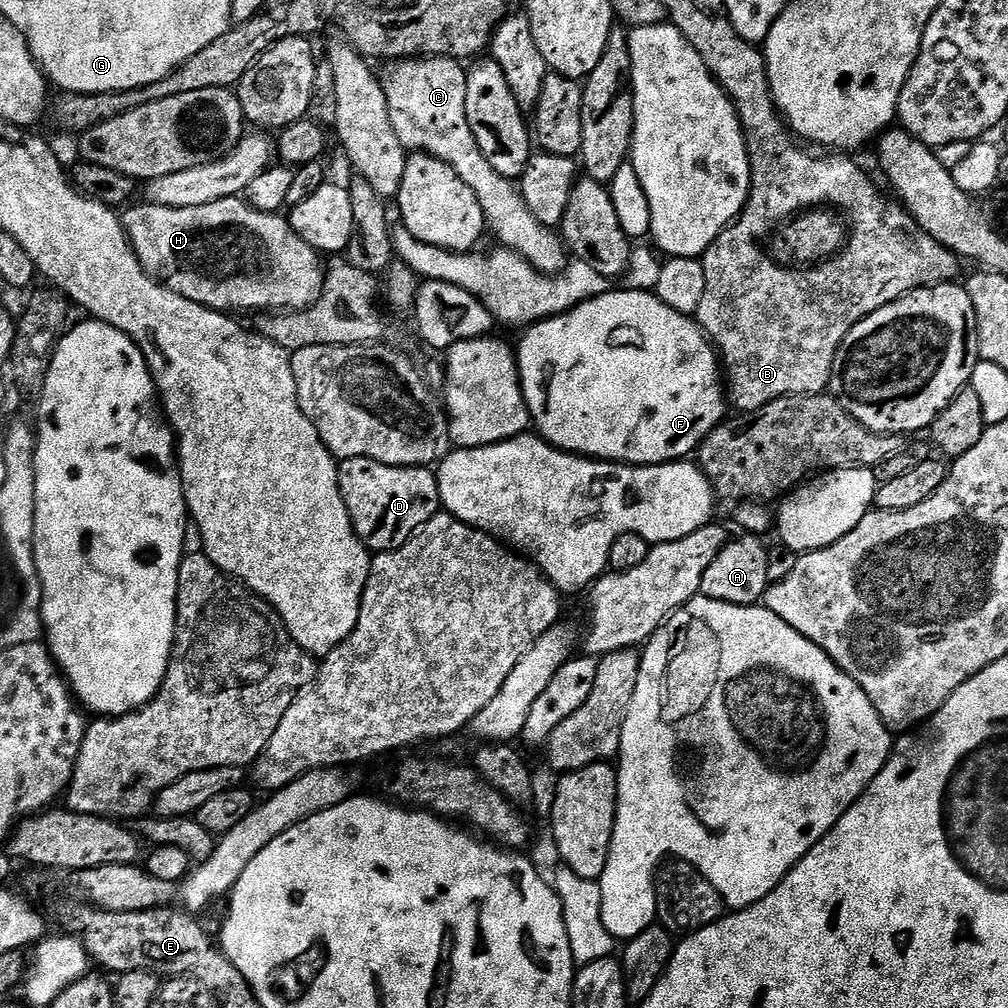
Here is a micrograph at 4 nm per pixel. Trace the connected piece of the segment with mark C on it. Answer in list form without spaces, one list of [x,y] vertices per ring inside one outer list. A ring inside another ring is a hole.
[[[429,56],[427,58],[409,58],[407,60],[394,60],[383,65],[384,69],[379,69],[378,75],[380,85],[386,96],[386,106],[390,112],[390,123],[394,132],[398,136],[399,142],[412,152],[425,152],[427,156],[433,156],[449,164],[474,190],[478,202],[484,211],[486,228],[489,233],[500,239],[499,243],[503,247],[509,248],[512,252],[517,252],[526,262],[530,262],[532,268],[537,268],[539,272],[544,272],[547,276],[552,276],[556,272],[561,272],[566,267],[570,259],[570,253],[565,247],[563,239],[551,227],[543,225],[530,212],[525,204],[517,185],[508,180],[478,150],[478,142],[474,142],[474,134],[470,134],[470,125],[466,120],[466,78],[468,73],[465,65],[461,61],[450,56]]]

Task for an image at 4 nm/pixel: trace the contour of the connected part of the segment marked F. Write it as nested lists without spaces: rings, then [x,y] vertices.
[[[613,290],[582,302],[577,308],[571,308],[557,316],[540,320],[523,329],[524,337],[520,345],[515,345],[517,370],[520,375],[521,392],[528,407],[531,427],[547,444],[561,448],[563,452],[573,452],[575,456],[590,456],[593,460],[610,460],[613,464],[671,464],[683,461],[697,451],[700,443],[726,419],[726,384],[722,379],[720,357],[704,331],[700,329],[692,316],[684,316],[678,310],[670,310],[648,290]]]

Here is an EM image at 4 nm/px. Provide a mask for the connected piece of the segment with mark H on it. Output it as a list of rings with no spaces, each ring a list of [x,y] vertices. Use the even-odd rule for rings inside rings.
[[[244,198],[185,208],[154,206],[147,202],[132,207],[123,209],[122,223],[144,273],[190,302],[225,314],[272,314],[277,310],[308,308],[320,296],[326,271],[325,265],[320,265],[321,253],[302,242],[291,223],[285,217],[283,220],[283,215],[259,212]]]

